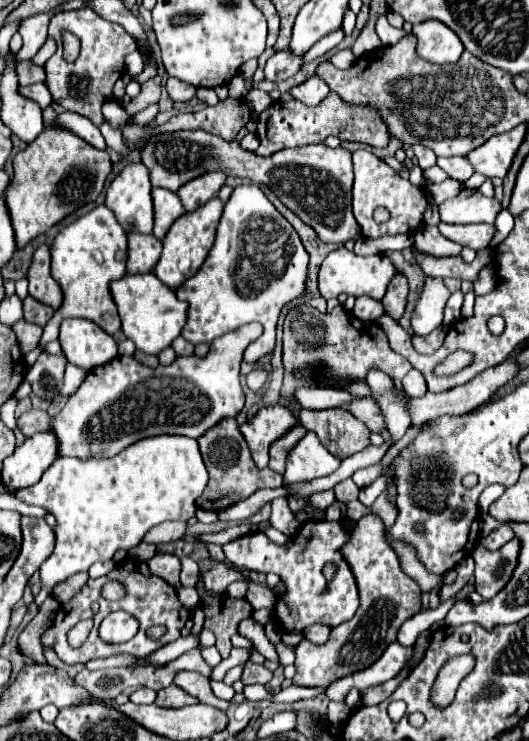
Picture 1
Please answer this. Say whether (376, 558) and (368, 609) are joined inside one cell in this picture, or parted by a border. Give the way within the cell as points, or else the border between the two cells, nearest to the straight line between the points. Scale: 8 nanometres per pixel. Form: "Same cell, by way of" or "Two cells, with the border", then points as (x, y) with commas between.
Same cell, by way of (379, 566)

